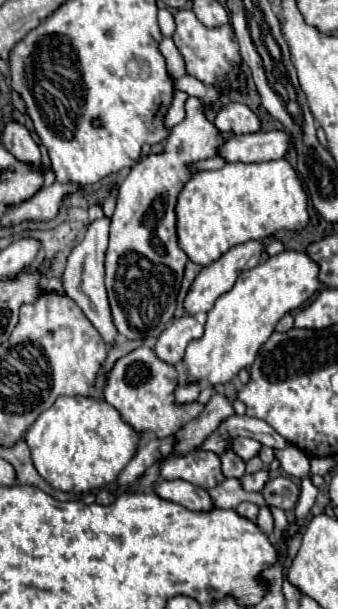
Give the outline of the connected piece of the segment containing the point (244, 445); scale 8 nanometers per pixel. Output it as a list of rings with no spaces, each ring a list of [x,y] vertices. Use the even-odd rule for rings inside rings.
[[[236,437],[232,439],[232,449],[236,455],[240,455],[244,461],[250,461],[254,455],[258,455],[260,451],[260,443],[254,439],[246,439],[246,437]]]

